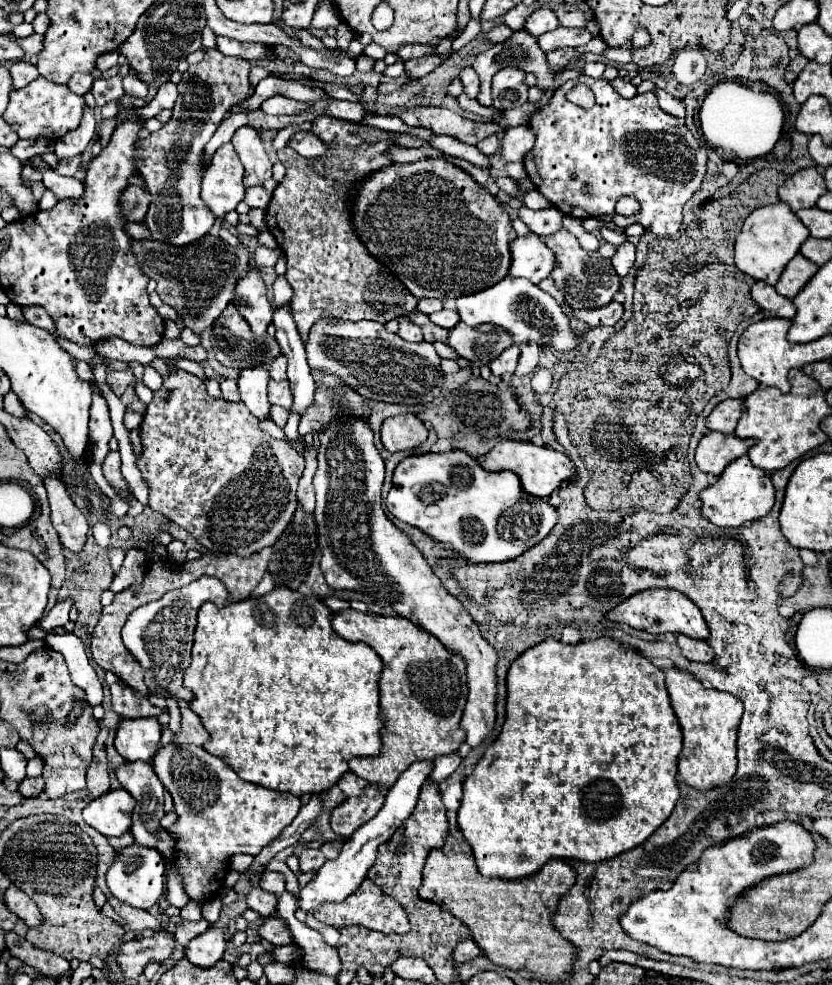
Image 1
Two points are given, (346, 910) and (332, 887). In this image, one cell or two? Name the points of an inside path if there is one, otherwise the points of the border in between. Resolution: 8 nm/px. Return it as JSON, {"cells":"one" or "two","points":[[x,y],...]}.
{"cells":"two","points":[[316,913],[323,903],[340,903],[344,901],[349,895],[352,895],[352,892],[357,891],[362,883]]}

